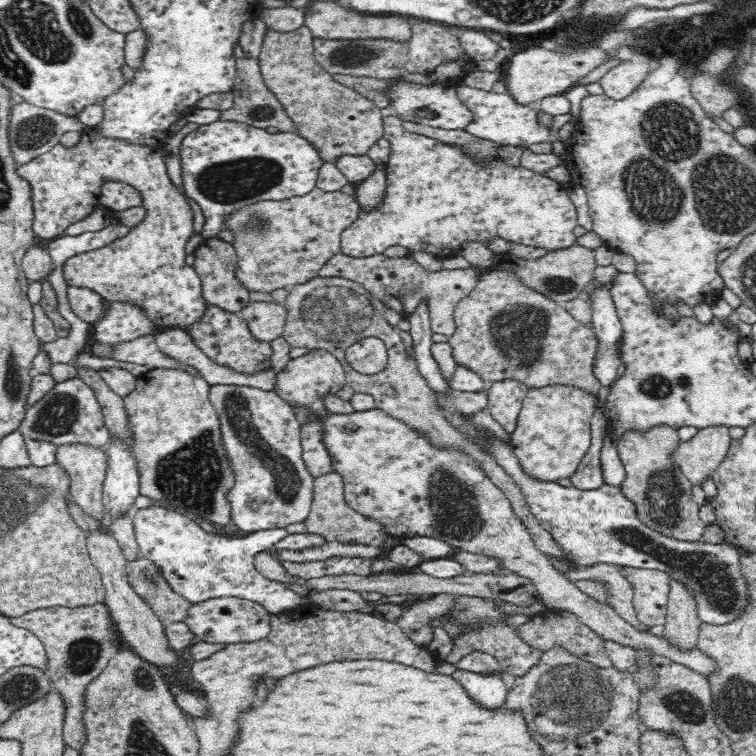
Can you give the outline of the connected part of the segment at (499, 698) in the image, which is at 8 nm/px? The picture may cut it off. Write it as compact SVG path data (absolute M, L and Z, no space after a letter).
M457 668L450 676L454 678L456 682L460 682L462 688L468 692L468 696L470 696L480 708L484 708L484 710L498 710L498 708L502 708L505 703L510 683L506 674L490 674L490 676L484 676L483 674L476 674L475 672L468 672Z

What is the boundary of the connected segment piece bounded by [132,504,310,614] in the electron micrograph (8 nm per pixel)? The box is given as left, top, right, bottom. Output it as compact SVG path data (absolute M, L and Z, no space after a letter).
M156 504L145 508L135 508L132 517L135 539L140 554L152 561L156 561L162 567L162 573L164 573L166 581L170 583L170 587L191 603L202 602L209 598L236 597L257 602L264 606L266 612L271 614L293 610L302 605L308 606L310 603L309 597L300 596L290 587L286 587L286 584L263 577L256 571L252 563L256 553L261 551L274 552L274 544L289 534L285 528L259 530L241 537L216 535L215 533L206 532L200 525L200 519L181 512L174 512L169 508Z

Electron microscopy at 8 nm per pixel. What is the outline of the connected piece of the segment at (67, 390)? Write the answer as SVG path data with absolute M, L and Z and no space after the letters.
M78 376L56 383L35 406L26 410L18 429L26 438L50 441L58 447L65 444L87 444L104 449L110 437L94 391Z

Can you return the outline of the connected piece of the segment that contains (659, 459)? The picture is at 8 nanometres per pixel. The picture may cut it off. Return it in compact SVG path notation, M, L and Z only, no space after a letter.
M657 424L647 429L628 429L616 439L618 456L625 470L620 487L624 495L636 503L640 520L668 537L684 541L702 540L707 524L700 518L700 506L691 499L693 484L669 457L679 441L676 428Z

